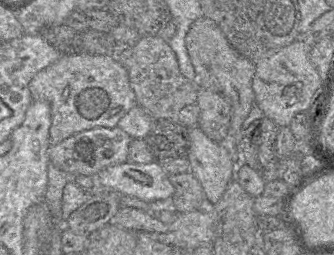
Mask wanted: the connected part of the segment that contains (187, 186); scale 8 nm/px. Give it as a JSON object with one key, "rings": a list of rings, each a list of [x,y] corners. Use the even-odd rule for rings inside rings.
{"rings":[[[191,171],[169,175],[169,181],[174,187],[171,199],[178,214],[209,207],[206,206],[203,188]]]}

